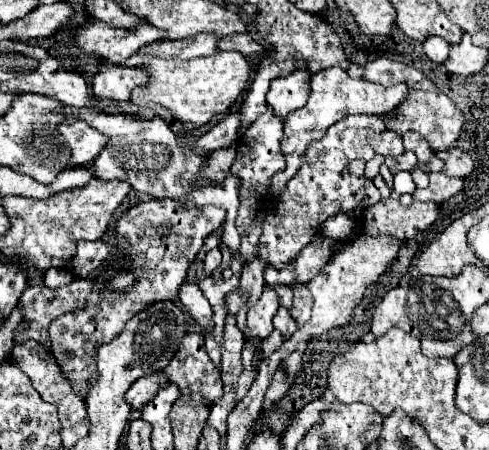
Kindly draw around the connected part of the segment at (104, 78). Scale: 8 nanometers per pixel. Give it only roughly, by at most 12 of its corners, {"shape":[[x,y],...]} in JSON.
{"shape":[[105,63],[93,77],[95,99],[127,101],[149,81],[141,67]]}

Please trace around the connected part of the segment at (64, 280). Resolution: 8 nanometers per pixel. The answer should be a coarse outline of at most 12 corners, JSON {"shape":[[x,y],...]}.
{"shape":[[51,269],[45,285],[59,289],[73,281],[73,275],[63,269]]}

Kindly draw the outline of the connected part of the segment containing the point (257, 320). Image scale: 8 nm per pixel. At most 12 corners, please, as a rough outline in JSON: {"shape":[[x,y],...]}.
{"shape":[[265,289],[247,313],[247,335],[265,339],[279,307],[275,291]]}

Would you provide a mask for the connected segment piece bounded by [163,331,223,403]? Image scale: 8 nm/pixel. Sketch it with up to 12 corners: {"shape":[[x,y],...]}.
{"shape":[[187,331],[163,369],[181,393],[207,403],[223,393],[219,371],[203,351],[203,333]]}

